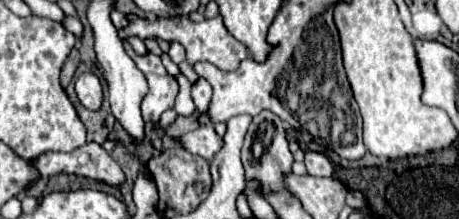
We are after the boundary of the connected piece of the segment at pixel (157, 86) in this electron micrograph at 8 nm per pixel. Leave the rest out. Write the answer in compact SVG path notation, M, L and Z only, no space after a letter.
M124 41L124 49L132 57L136 67L144 73L144 77L148 79L148 85L150 85L150 91L142 99L142 117L144 117L144 121L158 121L164 111L174 107L174 99L176 99L176 93L178 93L178 83L164 69L158 55L154 55L154 53L138 55L130 47L128 41Z

